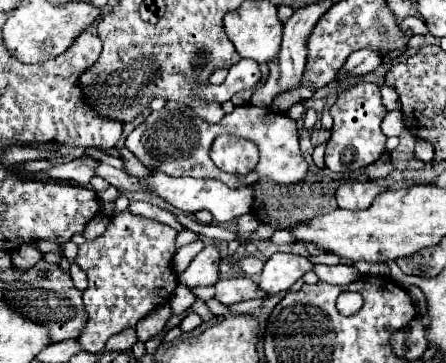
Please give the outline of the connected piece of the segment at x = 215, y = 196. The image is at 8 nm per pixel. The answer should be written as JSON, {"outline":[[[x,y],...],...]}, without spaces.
{"outline":[[[153,172],[145,178],[145,184],[149,188],[153,188],[173,208],[177,208],[181,212],[189,212],[189,214],[195,214],[199,210],[209,210],[213,214],[213,220],[221,222],[221,224],[229,222],[241,214],[247,214],[251,210],[251,202],[253,202],[251,186],[241,186],[241,188],[233,190],[227,184],[223,184],[221,180],[205,180],[205,178],[191,178],[191,176],[175,178],[165,172]]]}

